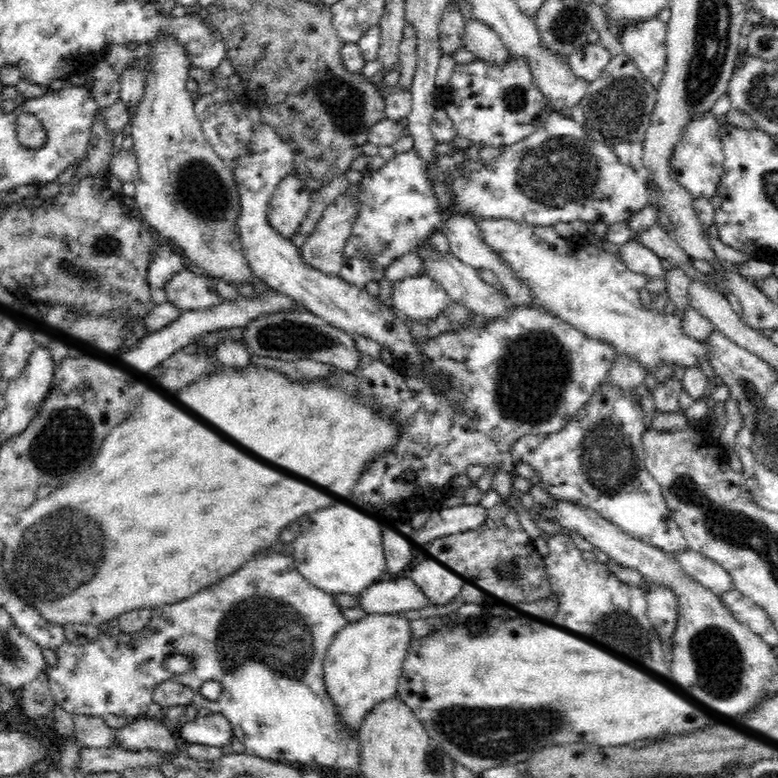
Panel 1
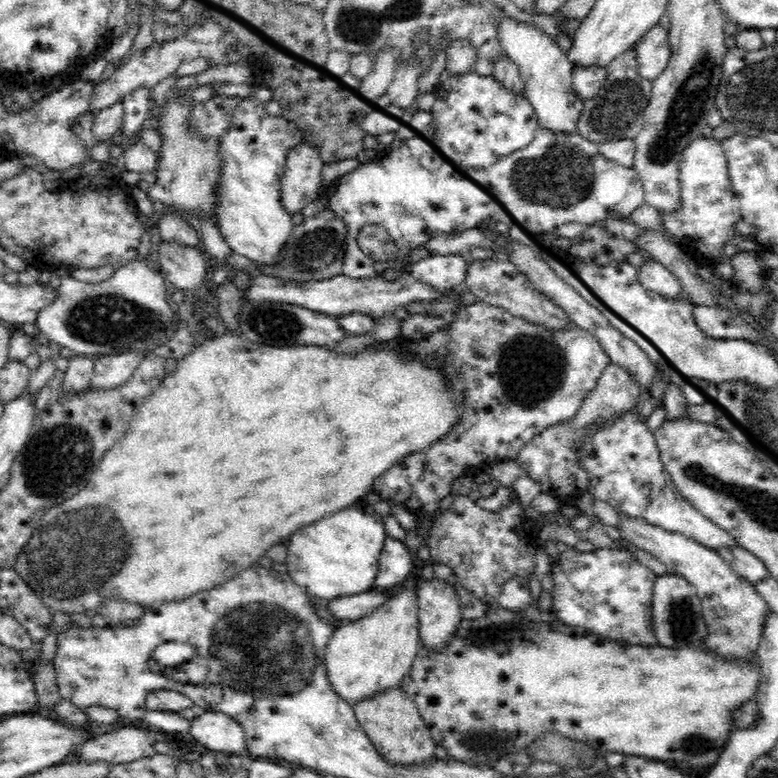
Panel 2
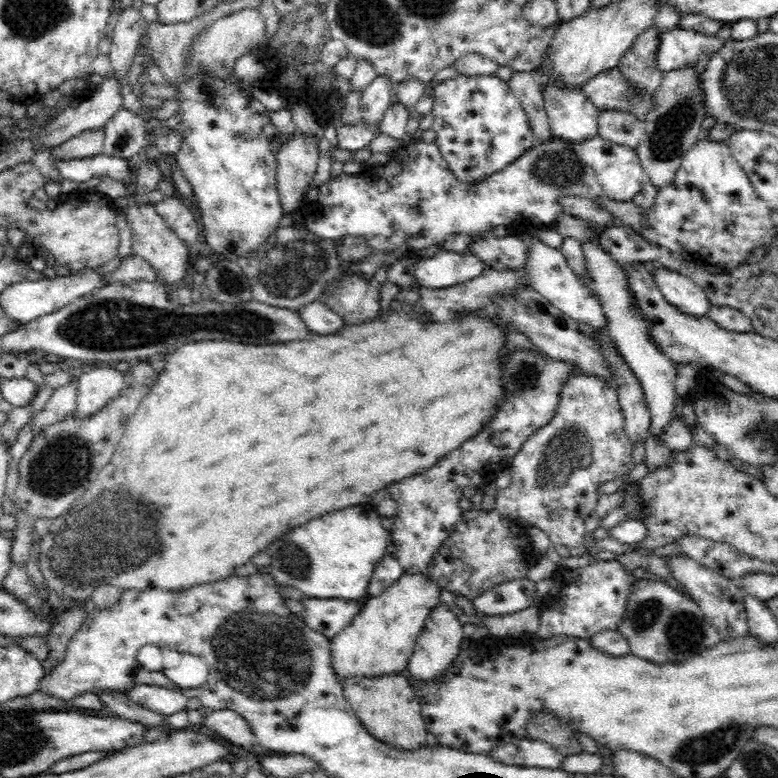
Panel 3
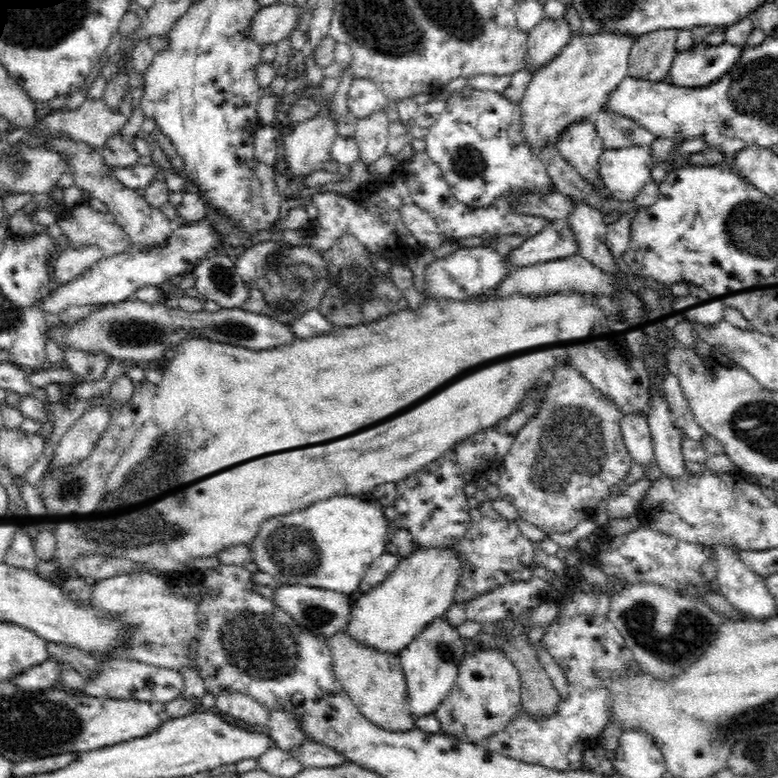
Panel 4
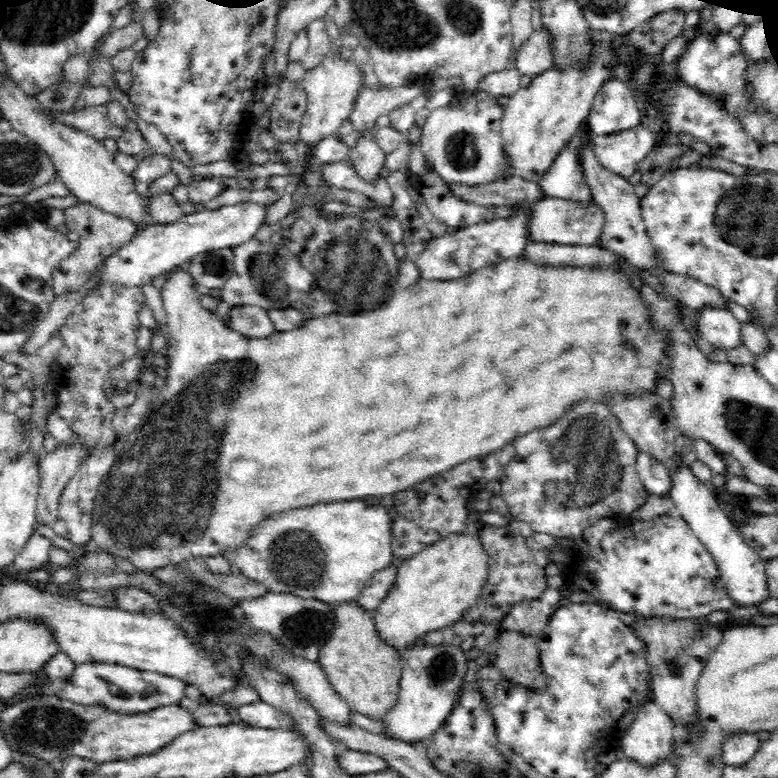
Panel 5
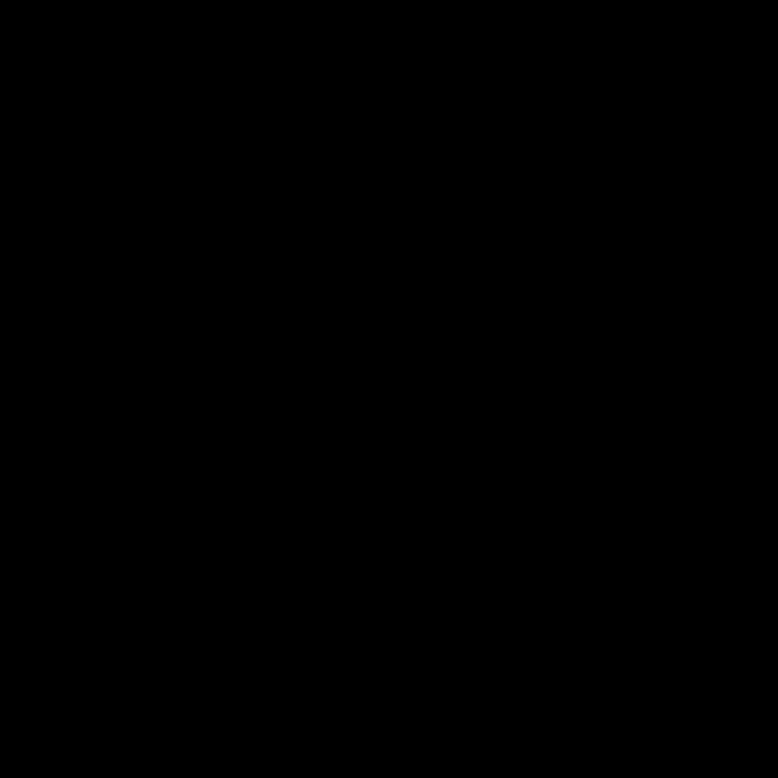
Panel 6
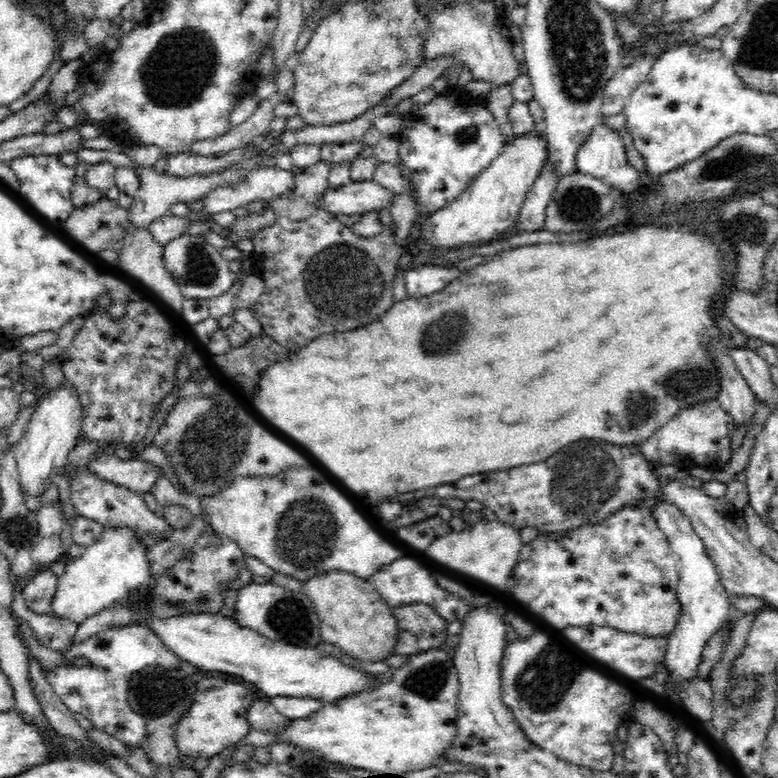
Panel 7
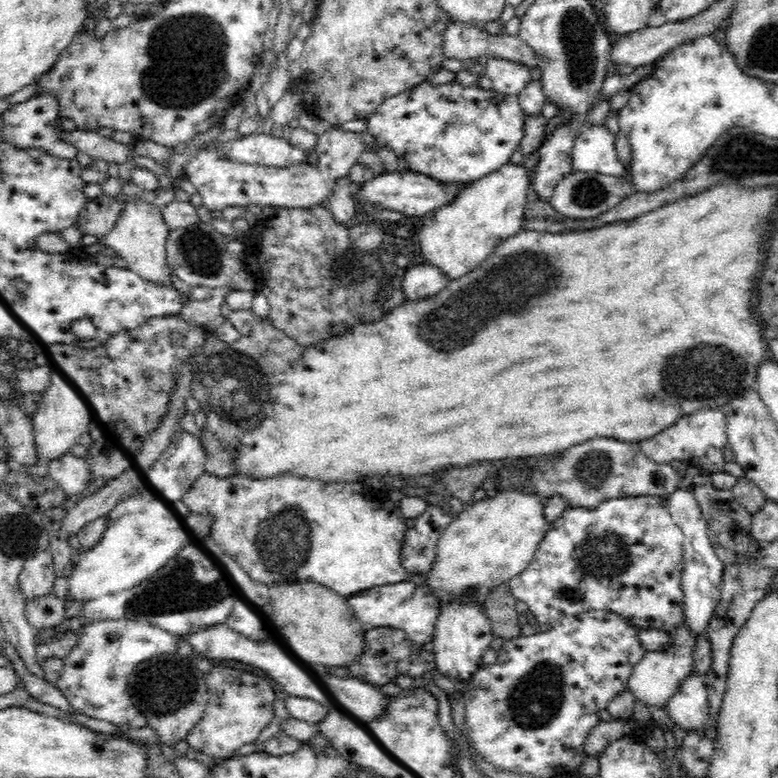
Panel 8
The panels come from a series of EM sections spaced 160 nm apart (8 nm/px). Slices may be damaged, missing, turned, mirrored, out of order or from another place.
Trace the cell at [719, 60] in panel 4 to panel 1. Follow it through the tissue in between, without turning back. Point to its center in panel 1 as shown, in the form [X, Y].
[645, 43]

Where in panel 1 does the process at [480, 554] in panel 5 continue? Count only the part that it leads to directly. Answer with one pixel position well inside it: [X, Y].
[363, 666]

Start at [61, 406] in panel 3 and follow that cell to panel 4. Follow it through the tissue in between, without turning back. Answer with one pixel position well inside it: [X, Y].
[14, 449]

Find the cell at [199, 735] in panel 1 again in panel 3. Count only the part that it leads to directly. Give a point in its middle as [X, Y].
[231, 728]

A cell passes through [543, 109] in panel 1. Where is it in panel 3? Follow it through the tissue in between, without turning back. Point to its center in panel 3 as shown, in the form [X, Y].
[481, 128]

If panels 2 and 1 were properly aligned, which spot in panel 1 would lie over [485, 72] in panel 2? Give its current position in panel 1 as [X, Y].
[488, 68]

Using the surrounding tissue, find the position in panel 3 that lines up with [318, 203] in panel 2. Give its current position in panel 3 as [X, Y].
[312, 211]

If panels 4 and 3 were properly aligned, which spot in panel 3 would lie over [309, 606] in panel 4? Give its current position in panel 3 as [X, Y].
[312, 615]

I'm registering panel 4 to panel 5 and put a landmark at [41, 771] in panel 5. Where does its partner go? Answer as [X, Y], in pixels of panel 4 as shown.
[39, 764]

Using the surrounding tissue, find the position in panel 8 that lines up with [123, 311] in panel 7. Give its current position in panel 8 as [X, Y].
[99, 336]

